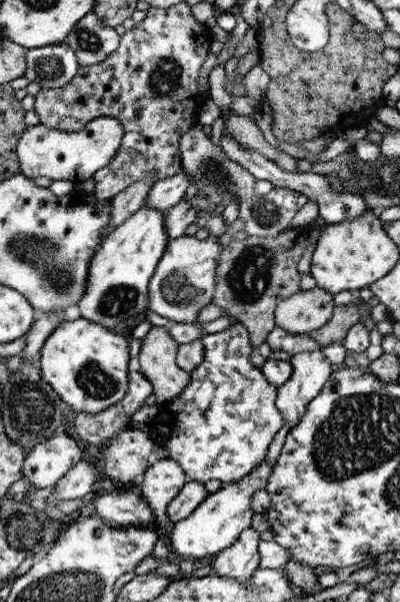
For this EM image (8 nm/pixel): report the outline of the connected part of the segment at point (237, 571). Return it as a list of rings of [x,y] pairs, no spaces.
[[[252,527],[243,530],[238,540],[219,552],[217,556],[207,561],[182,560],[180,570],[189,574],[192,571],[210,564],[212,573],[219,576],[228,576],[237,579],[244,586],[250,585],[250,576],[260,567],[258,544],[261,542],[260,533]]]

